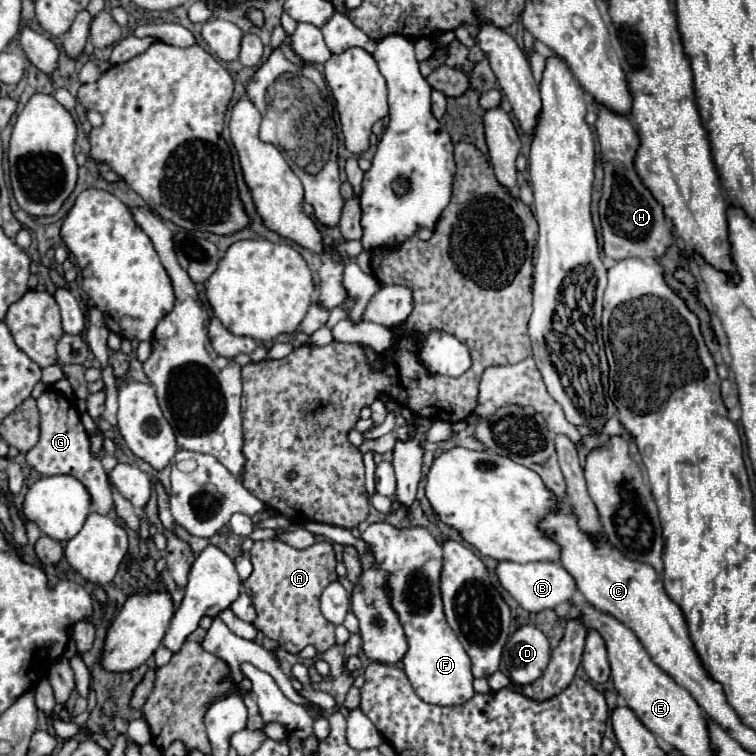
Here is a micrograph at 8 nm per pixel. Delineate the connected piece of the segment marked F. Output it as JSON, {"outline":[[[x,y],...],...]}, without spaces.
{"outline":[[[370,523],[362,539],[372,553],[374,565],[388,573],[390,605],[394,607],[408,641],[408,651],[402,659],[418,697],[432,705],[460,705],[474,695],[470,657],[450,631],[440,597],[442,547],[426,527],[396,527],[390,523]]]}

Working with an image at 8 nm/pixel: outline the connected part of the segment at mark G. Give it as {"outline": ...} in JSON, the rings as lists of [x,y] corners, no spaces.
{"outline":[[[48,389],[38,399],[40,409],[40,441],[26,453],[26,463],[42,475],[74,475],[90,493],[90,501],[100,515],[108,515],[112,509],[112,493],[108,475],[100,459],[90,451],[90,435],[86,433],[74,403],[56,389]]]}

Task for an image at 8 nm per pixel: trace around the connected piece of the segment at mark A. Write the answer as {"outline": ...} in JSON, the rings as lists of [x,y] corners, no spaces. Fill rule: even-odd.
{"outline":[[[268,539],[254,541],[250,553],[254,569],[250,577],[242,581],[242,587],[256,607],[256,619],[252,625],[268,639],[278,641],[278,645],[292,655],[308,645],[314,645],[318,653],[328,651],[336,643],[334,625],[320,613],[320,595],[326,585],[338,579],[332,543],[320,541],[306,549],[294,549],[280,539]]]}

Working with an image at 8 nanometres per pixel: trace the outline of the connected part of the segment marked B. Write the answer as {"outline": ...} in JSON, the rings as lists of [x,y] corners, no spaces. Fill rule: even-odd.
{"outline":[[[500,561],[498,563],[498,579],[502,587],[526,609],[526,611],[542,611],[554,609],[560,603],[570,603],[576,593],[574,577],[562,567],[562,563],[554,561],[538,561],[538,563],[512,563]]]}

